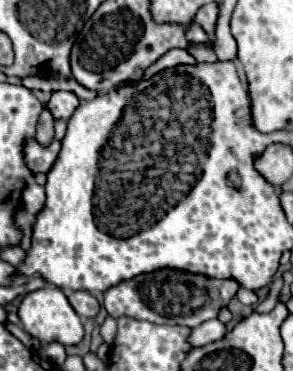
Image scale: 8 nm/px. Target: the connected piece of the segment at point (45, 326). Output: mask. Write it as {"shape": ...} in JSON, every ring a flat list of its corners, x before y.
{"shape":[[45,286,41,290,29,292,21,300,21,306,19,306,17,314,19,314,19,320,23,324,23,330,29,332,33,338,37,338,43,344,59,342,63,346,73,346,73,344,79,344,81,338,83,338,83,324,81,324,77,312,71,308,63,290,59,290,59,288]]}

